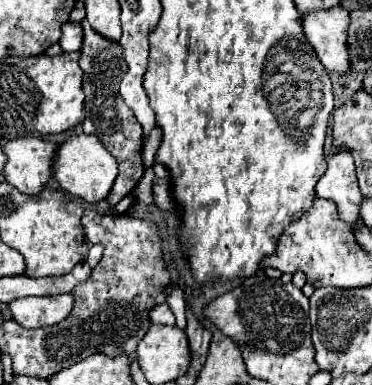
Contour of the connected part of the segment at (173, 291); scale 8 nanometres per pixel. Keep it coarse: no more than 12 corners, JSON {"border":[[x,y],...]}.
{"border":[[177,286],[165,288],[167,304],[185,330],[185,298]]}

